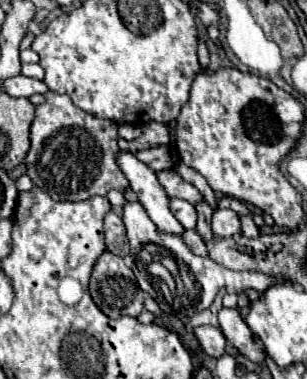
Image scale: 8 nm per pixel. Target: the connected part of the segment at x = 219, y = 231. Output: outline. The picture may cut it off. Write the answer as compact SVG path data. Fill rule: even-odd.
M217 209L213 213L211 227L213 227L215 237L233 237L233 235L241 233L239 215L235 211L231 211L231 209Z

